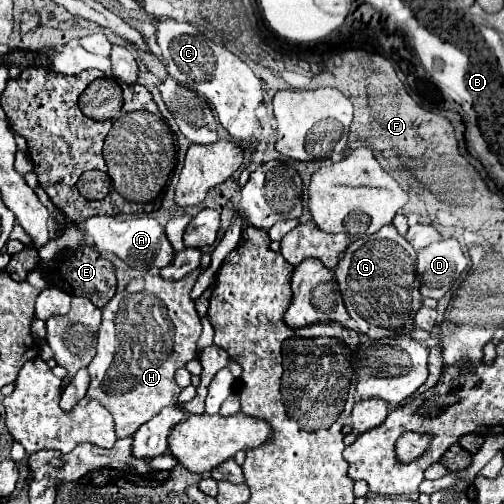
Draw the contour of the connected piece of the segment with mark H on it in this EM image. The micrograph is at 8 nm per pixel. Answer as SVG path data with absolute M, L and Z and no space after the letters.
M148 271L136 279L132 279L122 293L116 293L102 309L102 323L98 331L98 351L92 363L88 365L90 371L90 399L100 399L100 403L114 415L116 435L118 437L132 437L140 425L150 421L154 415L160 413L162 407L178 403L180 387L174 381L176 369L184 367L188 361L198 357L198 337L202 333L200 317L190 301L190 291L198 279L200 271L192 271L180 281L162 279L156 271Z

